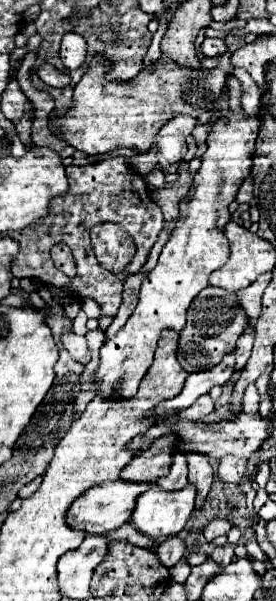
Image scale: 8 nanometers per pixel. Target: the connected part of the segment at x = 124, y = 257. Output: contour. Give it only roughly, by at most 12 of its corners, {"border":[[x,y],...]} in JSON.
{"border":[[111,223],[91,229],[99,265],[115,275],[137,251],[133,239]]}

